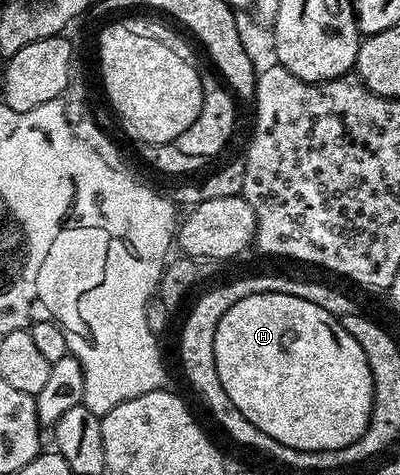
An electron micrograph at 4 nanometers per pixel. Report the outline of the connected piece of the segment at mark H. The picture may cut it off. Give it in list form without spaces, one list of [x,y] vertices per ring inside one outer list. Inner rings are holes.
[[[296,292],[247,296],[239,300],[239,304],[231,304],[223,320],[219,320],[219,328],[215,328],[213,337],[213,351],[215,352],[215,368],[219,368],[219,380],[223,380],[223,388],[227,396],[231,396],[231,404],[235,404],[235,408],[239,408],[239,412],[243,412],[243,416],[247,416],[247,420],[251,420],[251,424],[259,428],[259,432],[267,432],[271,440],[287,448],[295,448],[303,452],[323,452],[347,448],[365,435],[365,429],[373,411],[373,373],[367,364],[367,356],[363,356],[363,348],[359,348],[359,344],[355,341],[355,336],[351,336],[347,328],[343,328],[338,315],[319,308],[319,304],[311,304],[311,300],[299,300]]]

